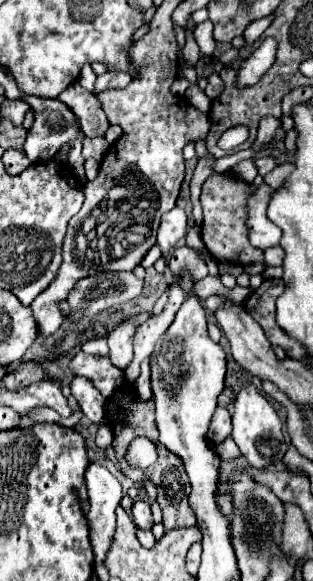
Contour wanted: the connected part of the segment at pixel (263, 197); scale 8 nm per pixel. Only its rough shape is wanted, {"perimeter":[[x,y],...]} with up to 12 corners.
{"perimeter":[[262,184],[252,196],[248,238],[260,250],[276,246],[282,230],[266,216],[274,190]]}

